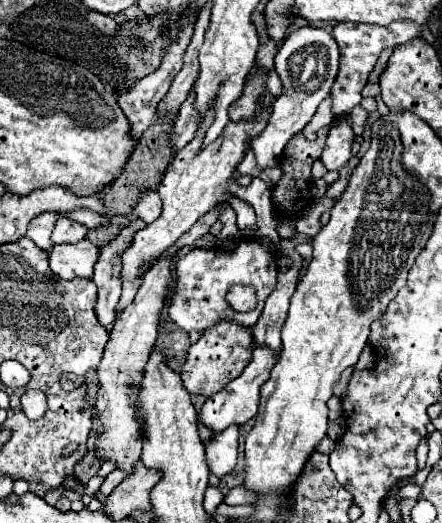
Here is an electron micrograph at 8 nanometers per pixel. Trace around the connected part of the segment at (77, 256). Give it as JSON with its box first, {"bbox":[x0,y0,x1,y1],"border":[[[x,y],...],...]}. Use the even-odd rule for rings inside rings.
{"bbox":[49,239,99,279],"border":[[[81,239],[77,243],[55,245],[51,249],[49,267],[61,279],[93,277],[93,267],[97,259],[99,259],[99,247],[89,239]]]}

